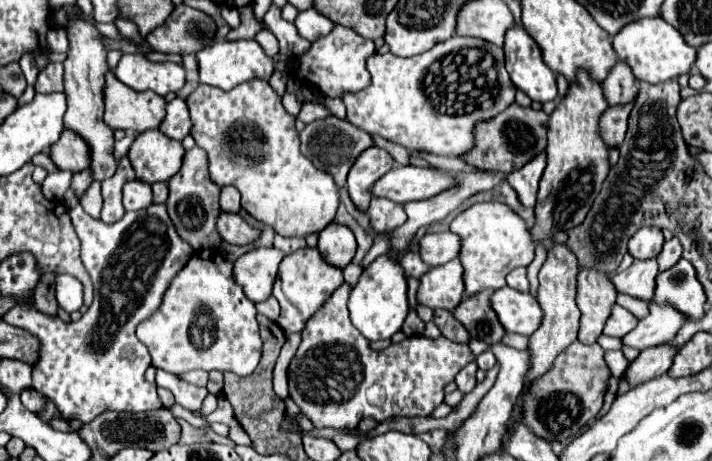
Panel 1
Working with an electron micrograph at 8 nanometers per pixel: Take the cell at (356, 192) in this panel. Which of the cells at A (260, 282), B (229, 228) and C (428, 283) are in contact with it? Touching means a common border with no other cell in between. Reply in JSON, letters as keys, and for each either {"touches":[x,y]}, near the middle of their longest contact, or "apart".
{"A":"apart","B":"apart","C":"apart"}

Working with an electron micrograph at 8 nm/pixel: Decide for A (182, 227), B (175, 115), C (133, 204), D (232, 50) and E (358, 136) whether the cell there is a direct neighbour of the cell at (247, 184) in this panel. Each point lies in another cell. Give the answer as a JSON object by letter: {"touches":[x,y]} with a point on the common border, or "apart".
{"A":{"touches":[207,167]},"B":{"touches":[189,116]},"C":"apart","D":{"touches":[234,86]},"E":{"touches":[312,163]}}

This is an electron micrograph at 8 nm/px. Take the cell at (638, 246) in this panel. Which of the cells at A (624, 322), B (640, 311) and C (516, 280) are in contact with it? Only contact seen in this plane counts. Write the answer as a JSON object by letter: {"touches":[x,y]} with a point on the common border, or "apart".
{"A":"apart","B":"apart","C":"apart"}

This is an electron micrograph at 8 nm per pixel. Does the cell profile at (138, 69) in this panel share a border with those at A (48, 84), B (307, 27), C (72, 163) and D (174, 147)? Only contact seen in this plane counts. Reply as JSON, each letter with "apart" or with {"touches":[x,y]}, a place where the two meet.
{"A":"apart","B":"apart","C":"apart","D":"apart"}

